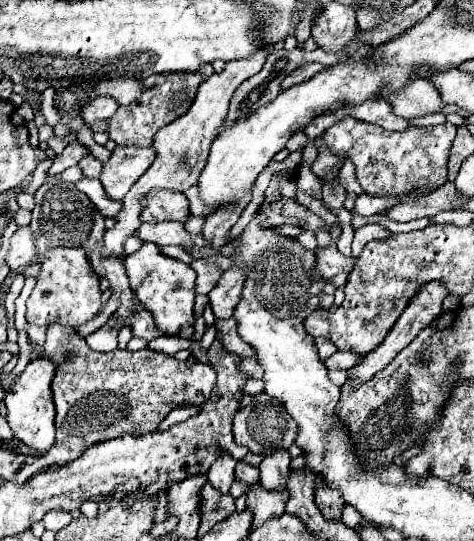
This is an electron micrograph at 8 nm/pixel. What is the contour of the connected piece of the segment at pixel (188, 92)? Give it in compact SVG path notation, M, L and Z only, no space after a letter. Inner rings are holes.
M212 65L202 67L202 71L194 71L190 75L150 75L142 79L144 93L140 99L128 107L118 107L116 115L108 119L108 135L116 145L136 145L150 147L154 133L162 129L166 123L172 123L178 115L184 115L194 101L198 85L206 81L214 73Z

